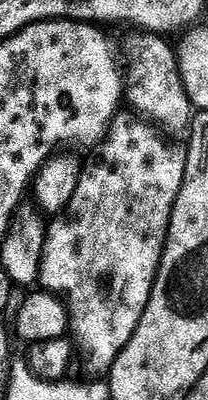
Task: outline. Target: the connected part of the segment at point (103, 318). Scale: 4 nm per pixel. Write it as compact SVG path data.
M137 121L112 126L100 150L101 158L80 174L69 208L52 224L53 227L48 228L45 258L41 264L40 284L68 302L72 332L77 332L79 345L81 340L90 359L102 371L112 366L113 360L127 347L131 335L135 335L135 327L139 327L139 319L151 299L157 268L165 254L175 199L185 178L182 156L172 153L161 143L162 138L152 124Z

